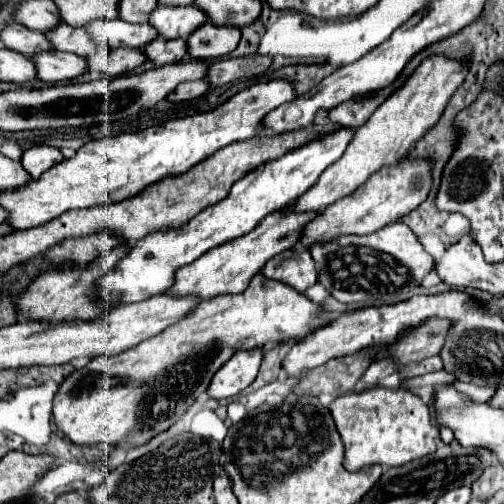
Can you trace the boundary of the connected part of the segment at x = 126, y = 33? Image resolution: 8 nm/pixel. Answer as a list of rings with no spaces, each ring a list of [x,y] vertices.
[[[93,21],[87,25],[87,31],[95,41],[109,43],[111,49],[117,47],[135,47],[143,49],[151,41],[159,39],[159,33],[153,25],[127,25],[125,21]]]

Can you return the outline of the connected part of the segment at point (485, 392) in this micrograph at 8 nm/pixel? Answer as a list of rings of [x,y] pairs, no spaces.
[[[455,383],[455,387],[469,395],[473,401],[479,401],[479,403],[487,403],[491,401],[493,393],[497,391],[497,385],[487,385],[487,387],[481,387],[481,385],[467,385],[467,383]]]

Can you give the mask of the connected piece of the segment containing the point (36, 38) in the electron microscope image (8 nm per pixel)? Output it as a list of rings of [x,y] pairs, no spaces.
[[[11,23],[3,29],[1,33],[1,41],[7,49],[13,49],[25,57],[33,57],[37,53],[43,53],[43,51],[51,51],[53,45],[51,41],[47,39],[47,35],[43,33],[35,33],[31,29],[27,29],[25,25],[21,23]]]

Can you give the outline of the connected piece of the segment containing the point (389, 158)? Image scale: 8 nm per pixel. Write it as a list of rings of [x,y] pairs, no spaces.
[[[433,55],[425,59],[421,67],[405,81],[405,85],[397,89],[363,127],[355,131],[343,157],[329,165],[327,171],[323,171],[319,181],[307,193],[303,193],[295,201],[295,205],[291,205],[291,211],[323,211],[331,203],[351,195],[359,185],[367,181],[367,177],[377,173],[383,165],[393,165],[395,161],[403,159],[409,145],[413,141],[419,141],[425,131],[439,121],[447,101],[463,83],[465,75],[467,67],[459,61],[451,61],[443,55]]]

